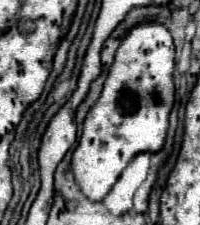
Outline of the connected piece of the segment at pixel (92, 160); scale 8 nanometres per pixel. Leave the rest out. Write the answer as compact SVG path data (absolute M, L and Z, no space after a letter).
M136 24L122 40L98 102L84 120L84 134L72 154L72 172L86 198L102 200L132 156L164 146L168 114L174 104L174 44L166 26Z

